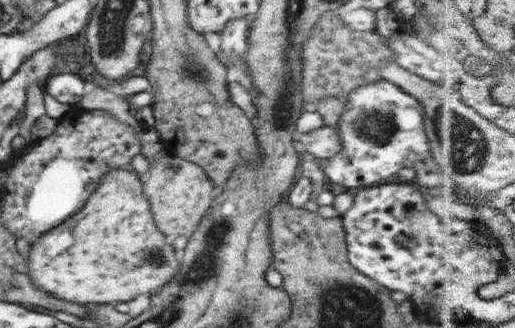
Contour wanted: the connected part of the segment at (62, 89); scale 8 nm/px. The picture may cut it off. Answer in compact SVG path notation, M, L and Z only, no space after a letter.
M60 73L50 76L43 82L42 88L55 100L71 105L79 102L87 94L91 85L93 85L91 82L82 81L74 73Z

